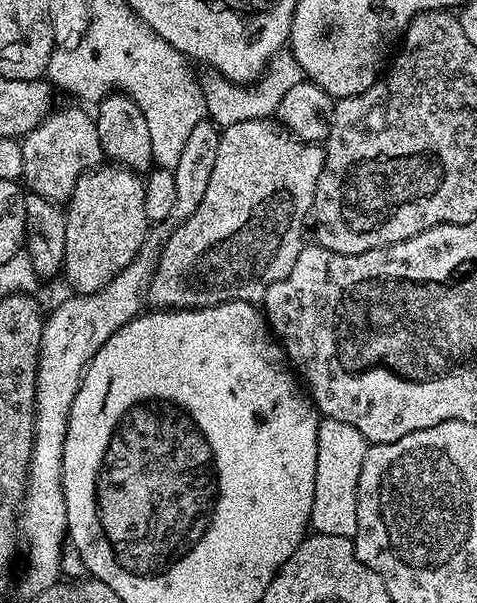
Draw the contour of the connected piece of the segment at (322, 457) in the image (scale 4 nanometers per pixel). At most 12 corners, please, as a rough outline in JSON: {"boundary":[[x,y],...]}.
{"boundary":[[322,418],[309,529],[353,539],[366,437]]}

